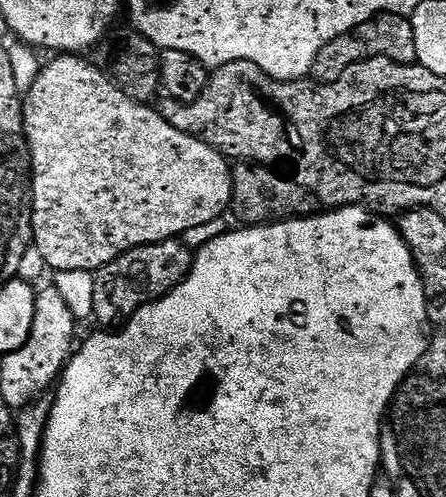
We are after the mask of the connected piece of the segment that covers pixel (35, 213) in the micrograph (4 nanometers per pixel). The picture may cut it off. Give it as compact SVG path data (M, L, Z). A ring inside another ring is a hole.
M65 52L51 58L54 59L50 63L47 61L41 67L35 84L24 94L22 104L22 123L26 129L26 143L30 149L32 171L32 213L30 216L30 223L34 225L32 244L38 249L40 256L44 256L46 265L51 271L89 270L93 272L112 264L112 260L116 260L132 248L156 244L169 238L181 239L182 234L190 228L207 224L208 221L216 220L227 213L234 197L230 175L232 166L222 151L212 148L199 135L180 132L180 128L172 128L172 124L168 124L168 120L164 120L164 116L158 113L153 105L129 98L101 65L93 66L92 63L82 59L85 57Z

